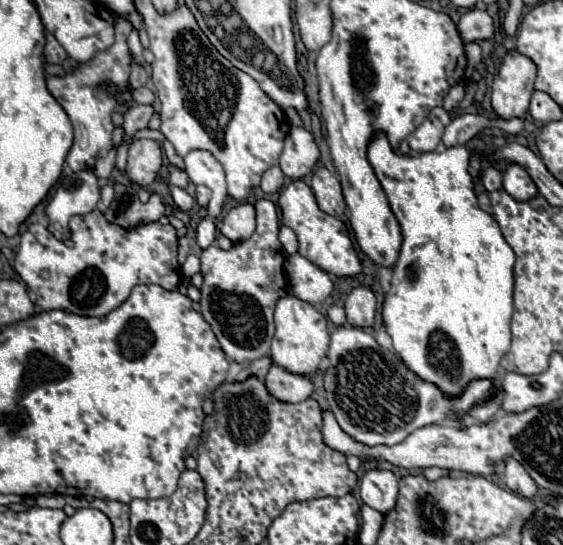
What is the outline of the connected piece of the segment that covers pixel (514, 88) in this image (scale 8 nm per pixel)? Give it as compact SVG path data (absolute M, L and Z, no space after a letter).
M517 49L505 53L491 87L491 105L501 119L525 117L535 91L535 75L537 65L529 57L521 55Z

